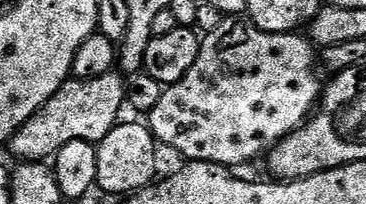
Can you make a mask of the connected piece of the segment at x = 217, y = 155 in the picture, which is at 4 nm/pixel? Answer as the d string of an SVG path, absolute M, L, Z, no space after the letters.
M246 19L219 22L207 37L201 38L196 63L188 67L188 75L184 75L180 83L163 88L160 103L156 103L148 115L148 128L159 146L175 149L186 161L235 167L256 160L262 152L263 156L289 133L299 129L315 112L324 85L318 82L316 49L309 36L260 31L260 27Z

